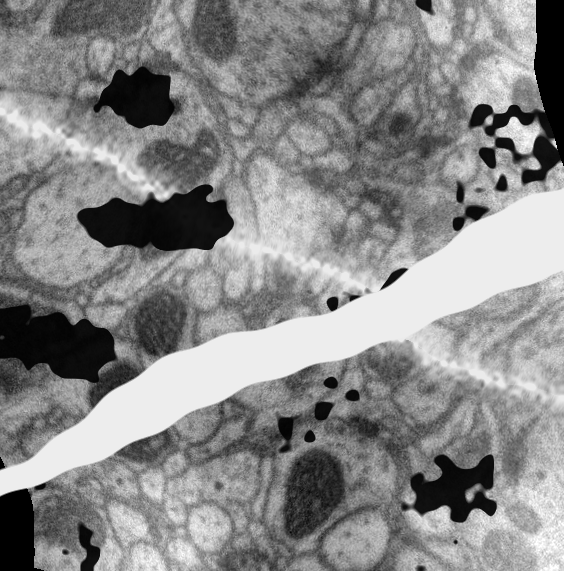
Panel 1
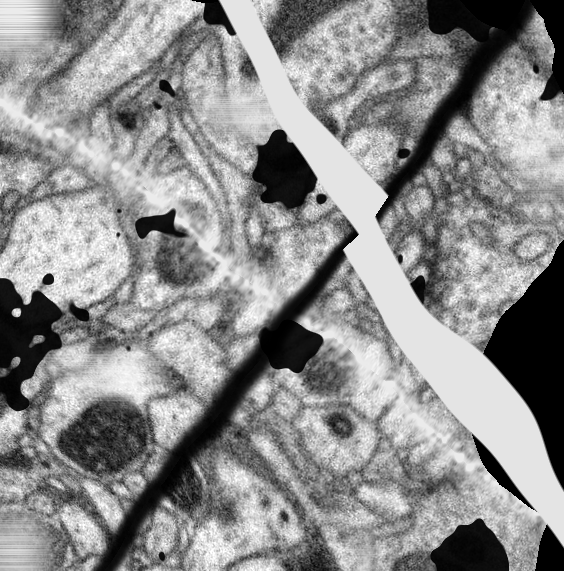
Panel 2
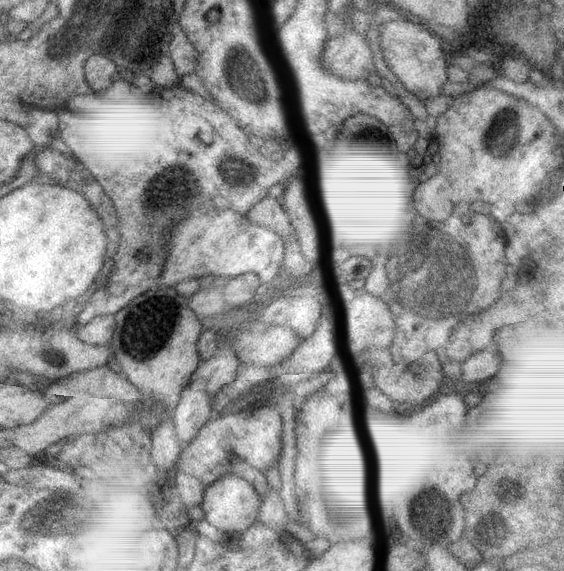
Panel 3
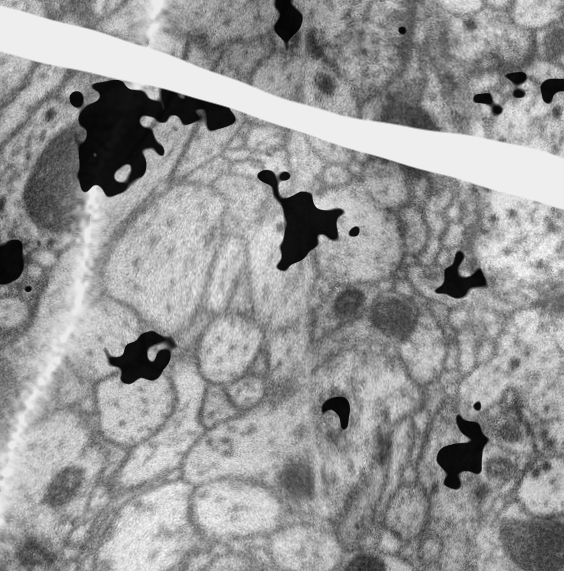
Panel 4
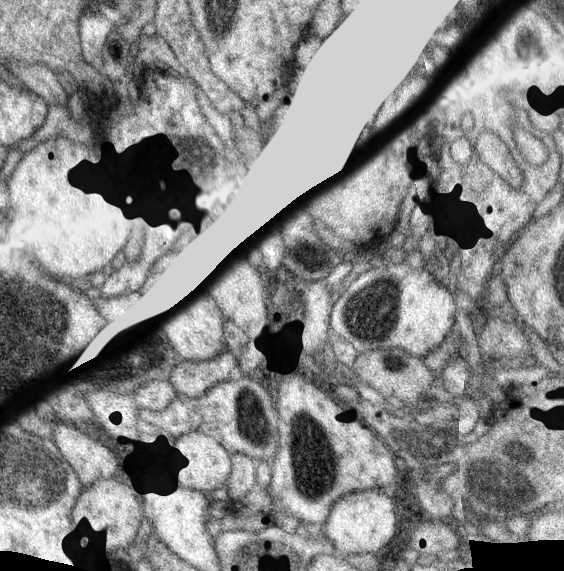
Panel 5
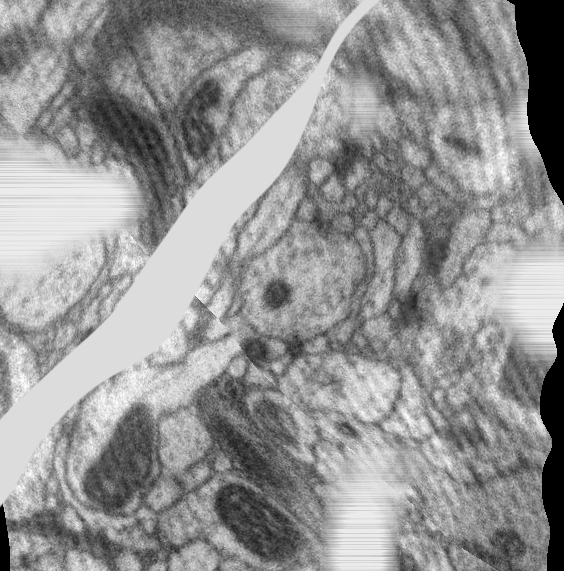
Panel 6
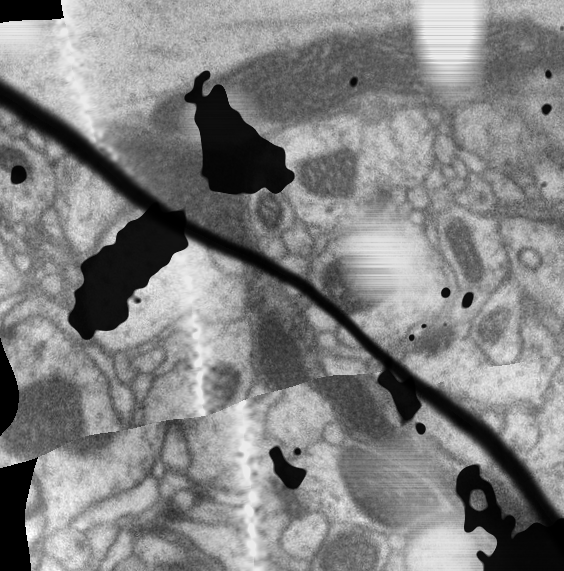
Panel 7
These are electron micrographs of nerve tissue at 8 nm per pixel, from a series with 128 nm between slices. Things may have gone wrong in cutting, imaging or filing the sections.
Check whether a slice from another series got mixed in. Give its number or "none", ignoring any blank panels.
4

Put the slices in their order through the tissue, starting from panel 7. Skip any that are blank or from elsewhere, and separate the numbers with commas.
7, 6, 2, 5, 1, 3

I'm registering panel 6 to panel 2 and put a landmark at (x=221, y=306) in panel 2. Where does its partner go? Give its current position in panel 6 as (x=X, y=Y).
(x=192, y=320)

